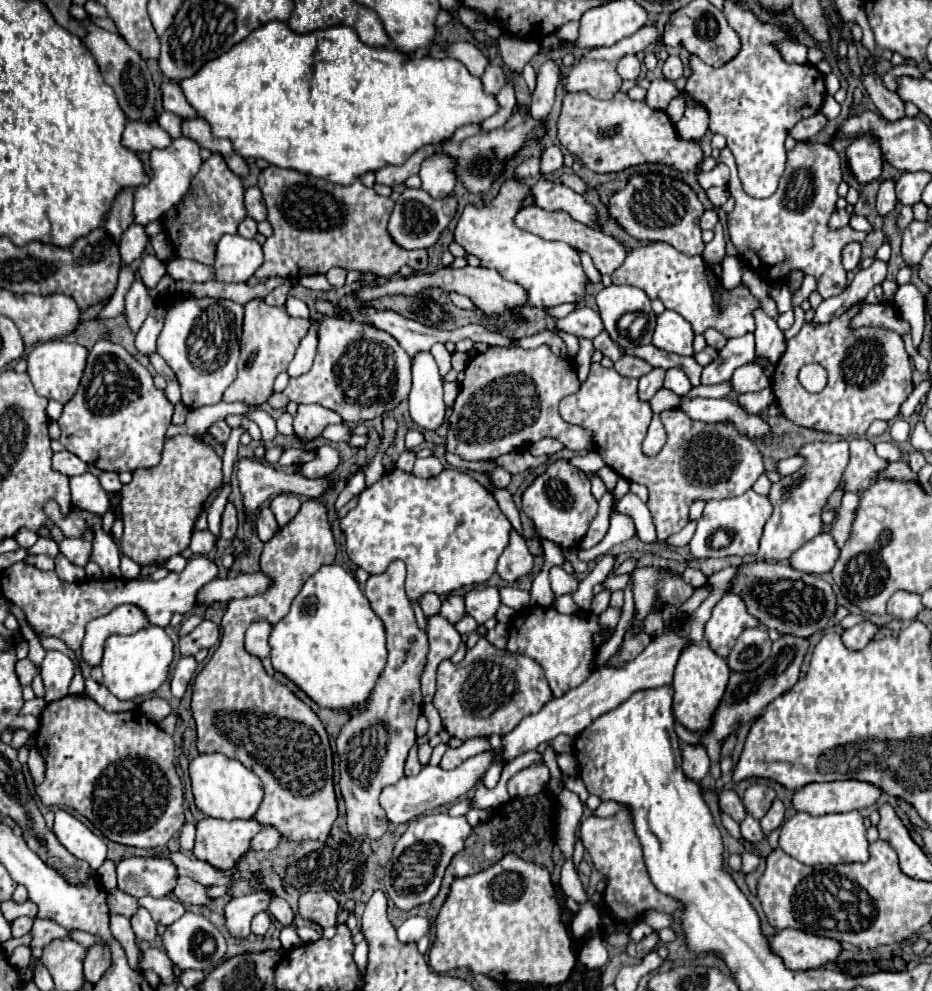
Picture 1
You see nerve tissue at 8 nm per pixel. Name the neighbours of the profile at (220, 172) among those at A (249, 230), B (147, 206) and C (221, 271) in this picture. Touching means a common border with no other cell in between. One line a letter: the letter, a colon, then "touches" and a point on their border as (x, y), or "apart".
A: touches (239, 222)
B: touches (187, 191)
C: touches (217, 243)

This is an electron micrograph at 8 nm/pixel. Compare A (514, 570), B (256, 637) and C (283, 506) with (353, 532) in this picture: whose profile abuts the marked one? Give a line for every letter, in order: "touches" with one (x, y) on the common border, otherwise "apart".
A: touches (503, 550)
B: apart
C: apart

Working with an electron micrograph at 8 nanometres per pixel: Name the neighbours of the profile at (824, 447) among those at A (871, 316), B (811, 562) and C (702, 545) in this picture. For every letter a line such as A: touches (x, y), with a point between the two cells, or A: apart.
A: apart
B: touches (803, 544)
C: touches (766, 522)

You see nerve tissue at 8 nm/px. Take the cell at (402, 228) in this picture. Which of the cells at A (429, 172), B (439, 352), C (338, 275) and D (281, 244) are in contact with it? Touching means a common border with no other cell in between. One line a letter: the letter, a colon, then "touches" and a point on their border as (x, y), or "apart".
A: touches (431, 195)
B: apart
C: apart
D: touches (395, 241)

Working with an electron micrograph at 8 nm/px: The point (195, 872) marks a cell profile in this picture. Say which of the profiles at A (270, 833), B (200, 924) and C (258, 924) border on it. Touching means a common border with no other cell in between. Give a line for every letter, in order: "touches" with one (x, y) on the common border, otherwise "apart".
A: apart
B: apart
C: apart

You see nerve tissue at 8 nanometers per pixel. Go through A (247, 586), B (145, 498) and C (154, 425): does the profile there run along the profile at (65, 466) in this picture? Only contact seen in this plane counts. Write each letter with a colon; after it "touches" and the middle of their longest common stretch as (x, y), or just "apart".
A: apart
B: apart
C: touches (84, 460)

